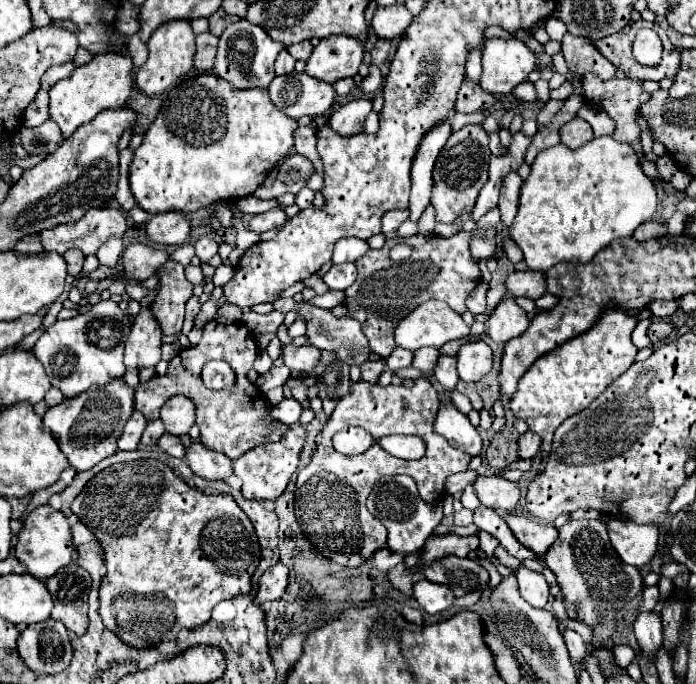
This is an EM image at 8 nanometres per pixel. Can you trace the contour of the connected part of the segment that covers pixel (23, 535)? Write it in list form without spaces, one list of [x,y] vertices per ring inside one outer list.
[[[41,505],[33,509],[25,519],[21,533],[17,535],[17,545],[15,545],[15,557],[27,567],[27,573],[41,581],[47,581],[51,575],[57,575],[63,567],[75,563],[73,553],[75,545],[67,517],[61,511],[51,509],[51,505]]]

